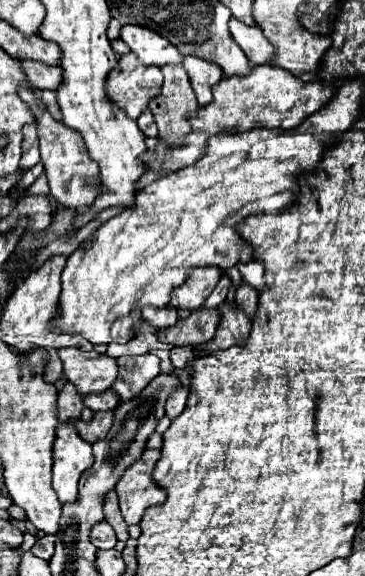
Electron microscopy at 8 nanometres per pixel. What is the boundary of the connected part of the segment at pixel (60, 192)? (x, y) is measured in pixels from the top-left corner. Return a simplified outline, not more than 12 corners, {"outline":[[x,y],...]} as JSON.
{"outline":[[42,91],[18,95],[38,123],[50,195],[84,213],[99,167],[80,135],[52,119]]}

